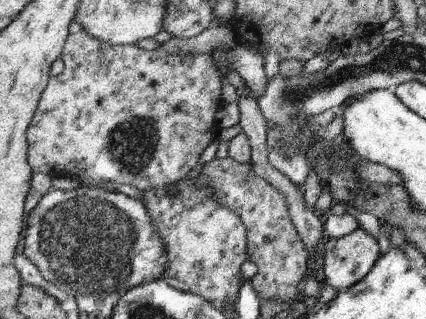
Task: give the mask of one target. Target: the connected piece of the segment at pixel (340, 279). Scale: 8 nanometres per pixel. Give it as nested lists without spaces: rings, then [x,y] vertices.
[[[360,228],[340,238],[326,237],[322,247],[324,263],[320,268],[320,278],[340,292],[359,283],[375,266],[379,258],[378,240]]]

